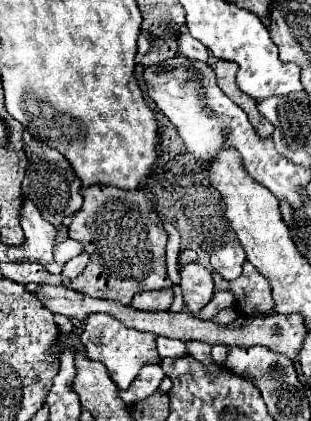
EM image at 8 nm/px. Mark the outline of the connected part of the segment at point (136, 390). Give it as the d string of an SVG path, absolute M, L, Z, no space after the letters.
M150 365L150 369L142 369L138 373L138 377L132 381L128 391L120 391L120 399L124 399L126 405L132 405L136 401L142 401L146 397L150 397L162 383L164 379L164 371L160 365Z

